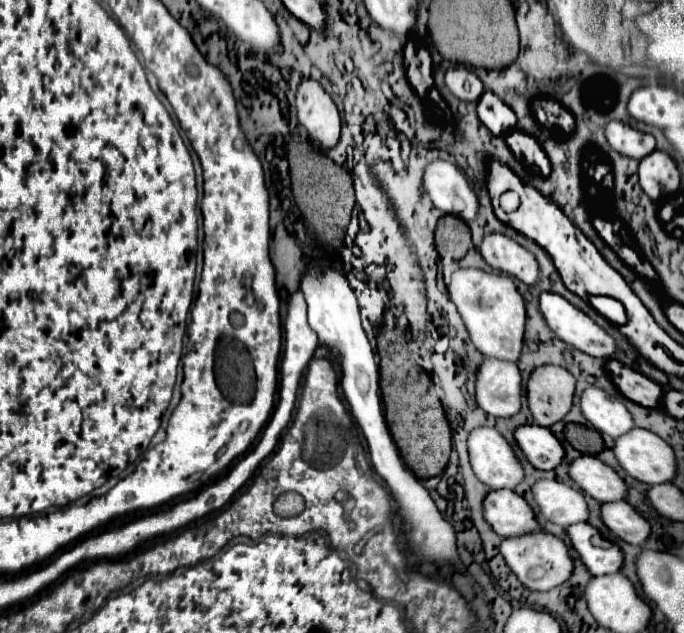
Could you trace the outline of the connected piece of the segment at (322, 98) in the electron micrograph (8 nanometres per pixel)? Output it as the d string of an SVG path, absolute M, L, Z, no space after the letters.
M303 79L297 87L297 115L307 129L311 141L321 149L331 149L339 143L341 117L321 83Z

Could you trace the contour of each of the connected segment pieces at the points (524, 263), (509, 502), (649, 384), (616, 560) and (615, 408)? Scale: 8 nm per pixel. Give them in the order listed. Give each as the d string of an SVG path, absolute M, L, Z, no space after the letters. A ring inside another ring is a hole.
M501 233L487 235L479 247L481 257L497 271L503 271L511 277L517 277L525 285L537 285L539 281L539 267L535 257L519 247L519 243L511 241Z
M491 491L485 501L485 519L499 537L519 537L541 531L533 509L515 491Z
M607 361L605 363L609 377L615 381L617 389L633 403L645 407L645 409L659 409L663 401L663 387L655 383L653 379L635 373L633 369L627 369L625 365L619 365L619 361Z
M575 523L567 529L569 539L591 575L617 573L623 565L623 553L615 543L601 537L589 523Z
M595 385L583 391L581 411L593 429L597 429L599 433L611 435L613 439L621 437L633 427L633 419L627 407L619 399L611 397L607 391Z

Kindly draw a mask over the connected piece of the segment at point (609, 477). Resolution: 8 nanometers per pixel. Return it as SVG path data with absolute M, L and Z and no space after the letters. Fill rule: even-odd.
M581 455L569 467L569 477L599 503L613 503L627 499L625 481L597 457Z

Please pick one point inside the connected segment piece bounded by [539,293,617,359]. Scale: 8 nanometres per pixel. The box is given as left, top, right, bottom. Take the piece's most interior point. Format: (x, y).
(569, 324)

